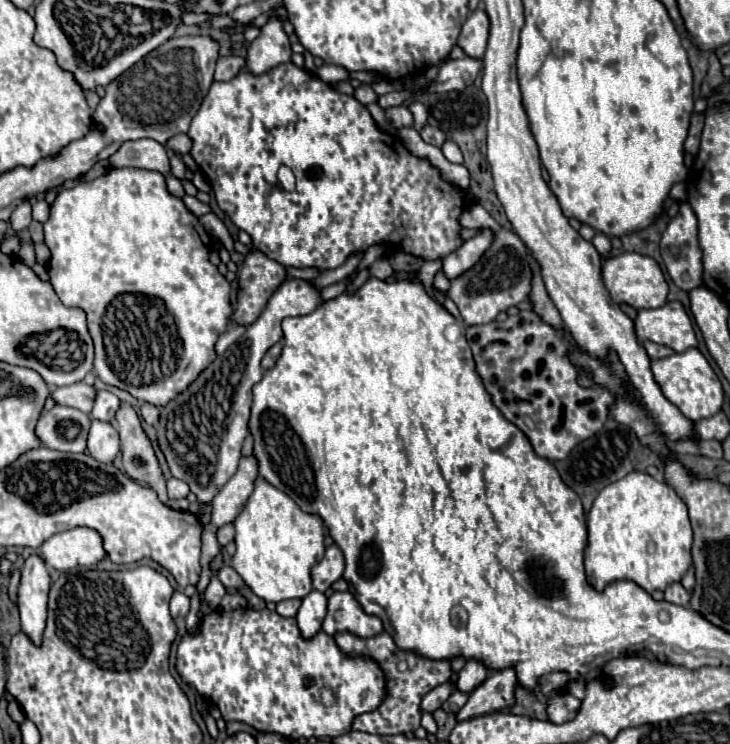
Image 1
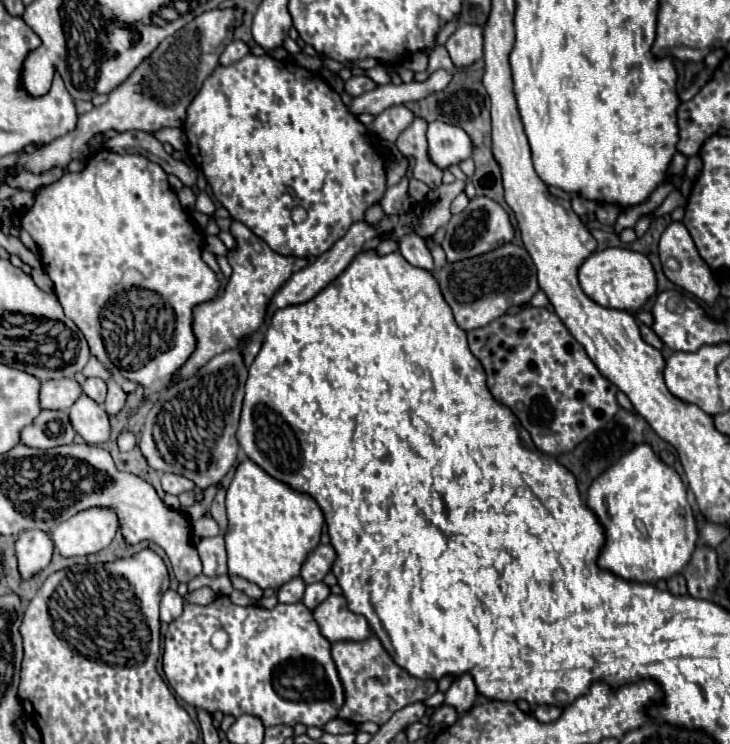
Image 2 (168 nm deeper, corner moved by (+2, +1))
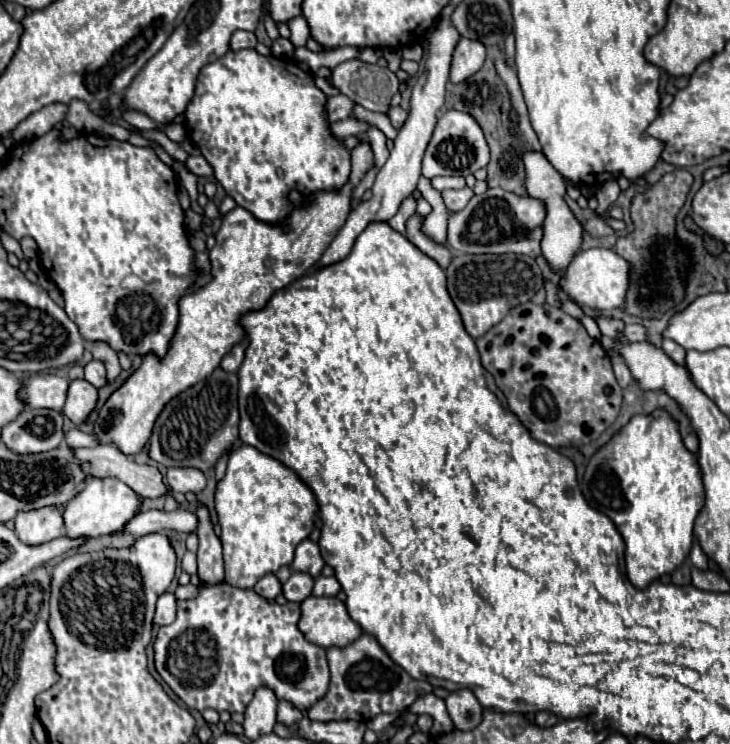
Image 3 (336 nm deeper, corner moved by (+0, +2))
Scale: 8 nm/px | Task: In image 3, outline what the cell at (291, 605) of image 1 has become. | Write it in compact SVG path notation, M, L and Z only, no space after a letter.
M292 573L290 579L282 585L282 595L288 601L304 601L306 597L310 597L314 587L314 579L308 573Z

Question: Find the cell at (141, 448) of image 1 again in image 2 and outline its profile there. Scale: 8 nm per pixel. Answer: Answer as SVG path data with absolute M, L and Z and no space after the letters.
M110 378L106 384L108 384L108 394L106 394L104 410L108 414L120 412L120 408L124 408L124 402L126 402L126 392L120 388L120 384L114 378Z

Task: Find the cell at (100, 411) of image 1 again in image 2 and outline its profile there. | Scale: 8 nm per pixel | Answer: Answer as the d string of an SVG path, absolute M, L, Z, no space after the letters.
M86 378L86 382L82 384L82 390L92 400L96 400L98 404L102 404L104 402L104 394L106 394L106 382L102 378Z

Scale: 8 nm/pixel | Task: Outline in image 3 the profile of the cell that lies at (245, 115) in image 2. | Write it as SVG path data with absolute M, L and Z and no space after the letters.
M240 49L228 51L218 61L202 67L196 93L184 113L184 123L190 143L196 145L210 163L214 177L228 197L262 223L286 225L294 211L294 203L288 197L290 191L302 193L306 205L310 203L310 193L338 191L352 173L350 149L330 131L330 121L322 117L322 105L326 105L326 95L316 87L312 73L302 71L288 59L276 59L274 55L264 57L256 49Z

